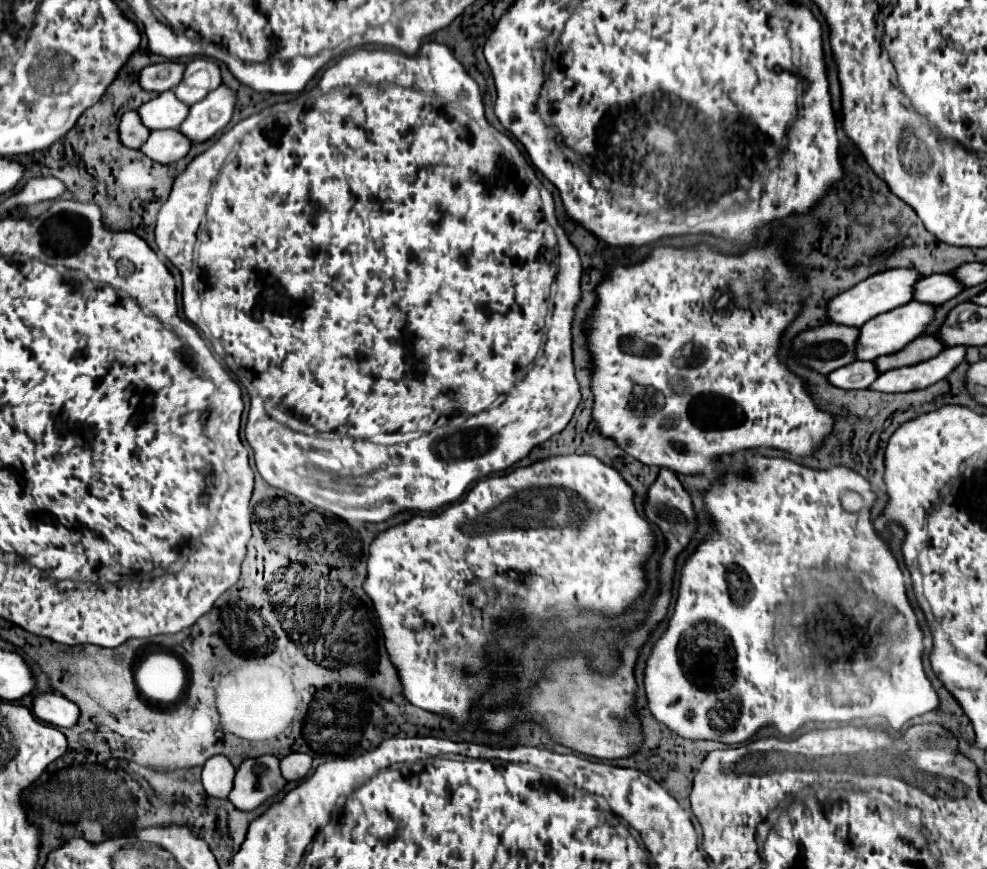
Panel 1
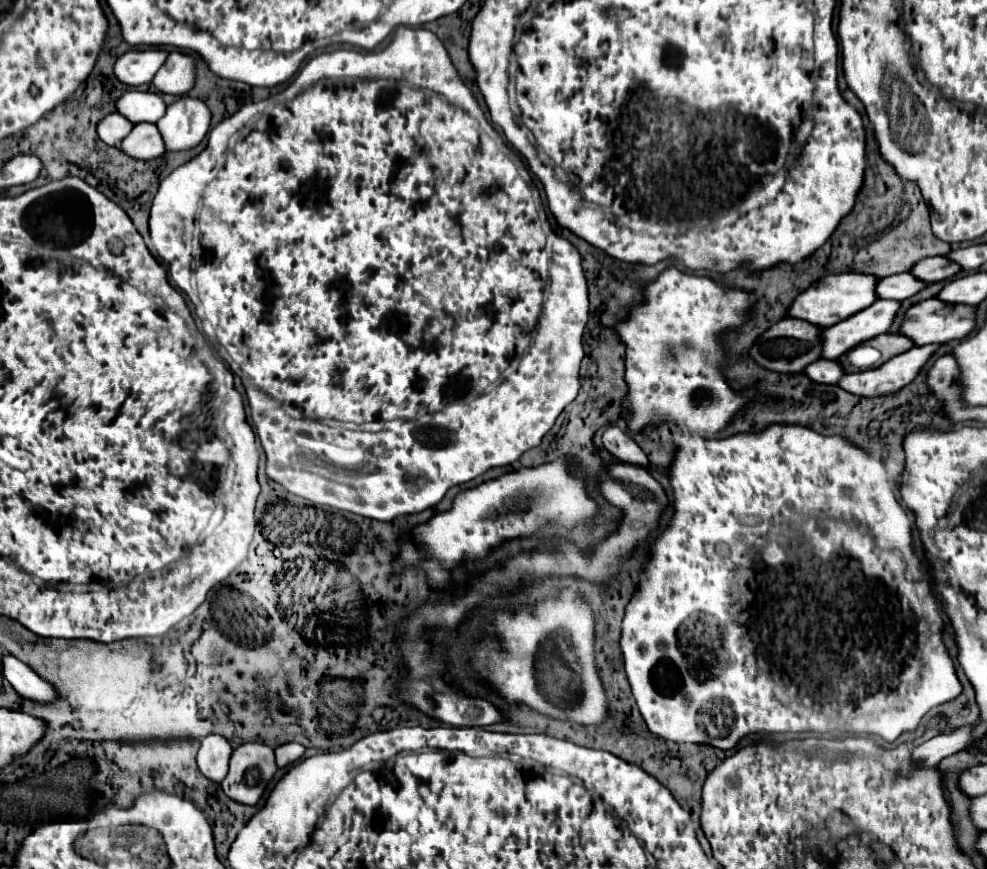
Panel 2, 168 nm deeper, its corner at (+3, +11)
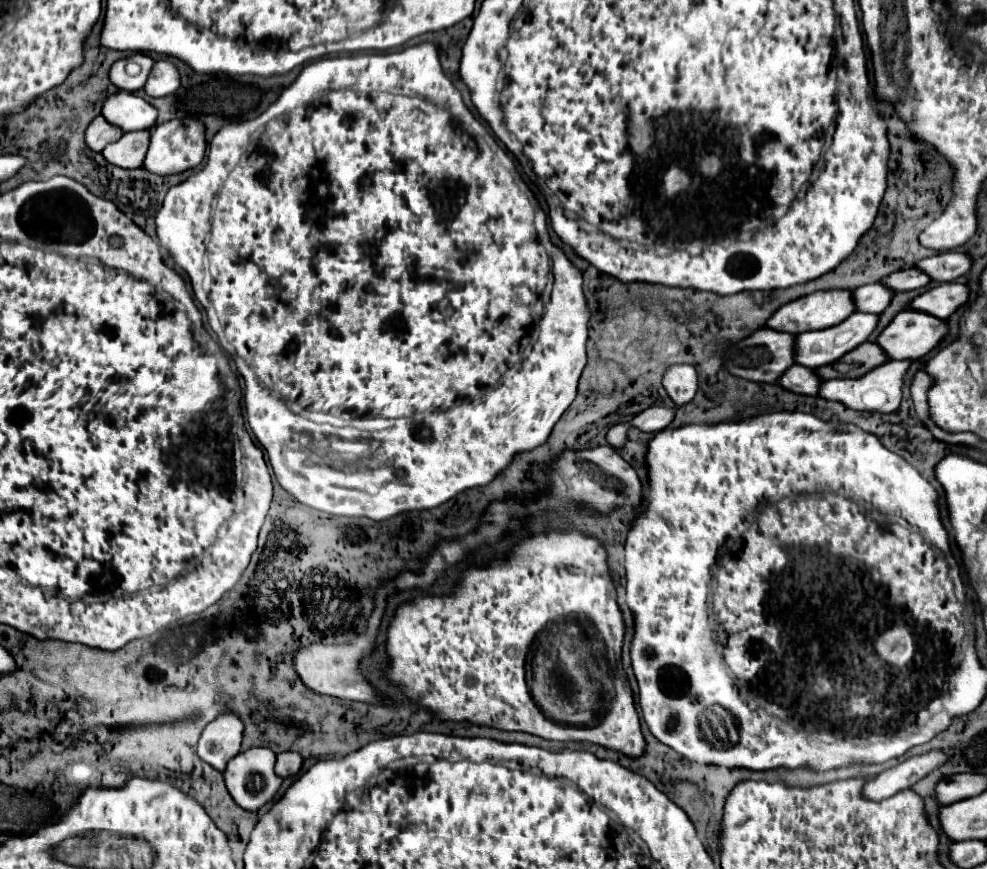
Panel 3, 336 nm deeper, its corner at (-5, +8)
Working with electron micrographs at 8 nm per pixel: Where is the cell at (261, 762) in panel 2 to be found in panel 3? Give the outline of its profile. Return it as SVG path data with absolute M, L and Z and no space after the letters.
M249 748L245 752L239 752L227 764L227 770L223 772L227 790L229 790L231 798L243 810L259 810L261 806L265 806L267 802L273 800L273 796L277 794L277 790L279 790L279 786L283 782L283 778L275 774L273 766L275 766L275 752L269 750L269 748Z

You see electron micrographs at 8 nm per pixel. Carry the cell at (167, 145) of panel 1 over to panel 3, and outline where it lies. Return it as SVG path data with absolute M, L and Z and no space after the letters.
M135 130L135 132L125 132L121 140L109 144L103 150L103 156L121 168L141 168L143 166L143 156L147 154L151 142L151 132L149 130Z

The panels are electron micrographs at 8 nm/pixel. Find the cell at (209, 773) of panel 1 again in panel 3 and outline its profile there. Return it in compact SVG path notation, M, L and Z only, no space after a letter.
M221 714L217 720L205 726L197 754L201 760L211 764L215 770L225 772L227 762L239 754L243 724L237 714Z

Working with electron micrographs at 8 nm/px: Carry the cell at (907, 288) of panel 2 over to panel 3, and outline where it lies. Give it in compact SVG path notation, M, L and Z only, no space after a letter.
M875 282L875 284L855 288L853 296L855 296L855 304L857 304L859 312L881 314L891 304L895 292L891 292L891 288L883 288L883 284Z

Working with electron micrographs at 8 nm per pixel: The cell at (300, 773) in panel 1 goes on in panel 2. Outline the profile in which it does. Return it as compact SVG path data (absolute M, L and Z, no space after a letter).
M285 743L281 747L275 749L275 759L277 759L277 767L287 767L291 763L295 763L297 759L301 759L305 747L299 743Z

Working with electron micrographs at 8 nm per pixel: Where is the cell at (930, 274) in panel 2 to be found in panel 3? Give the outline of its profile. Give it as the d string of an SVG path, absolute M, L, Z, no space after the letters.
M907 268L907 270L899 270L893 272L891 276L887 276L885 280L881 280L885 286L893 288L895 292L903 292L903 290L917 290L917 288L925 288L931 284L931 278L925 276L923 272L919 272L919 268Z

